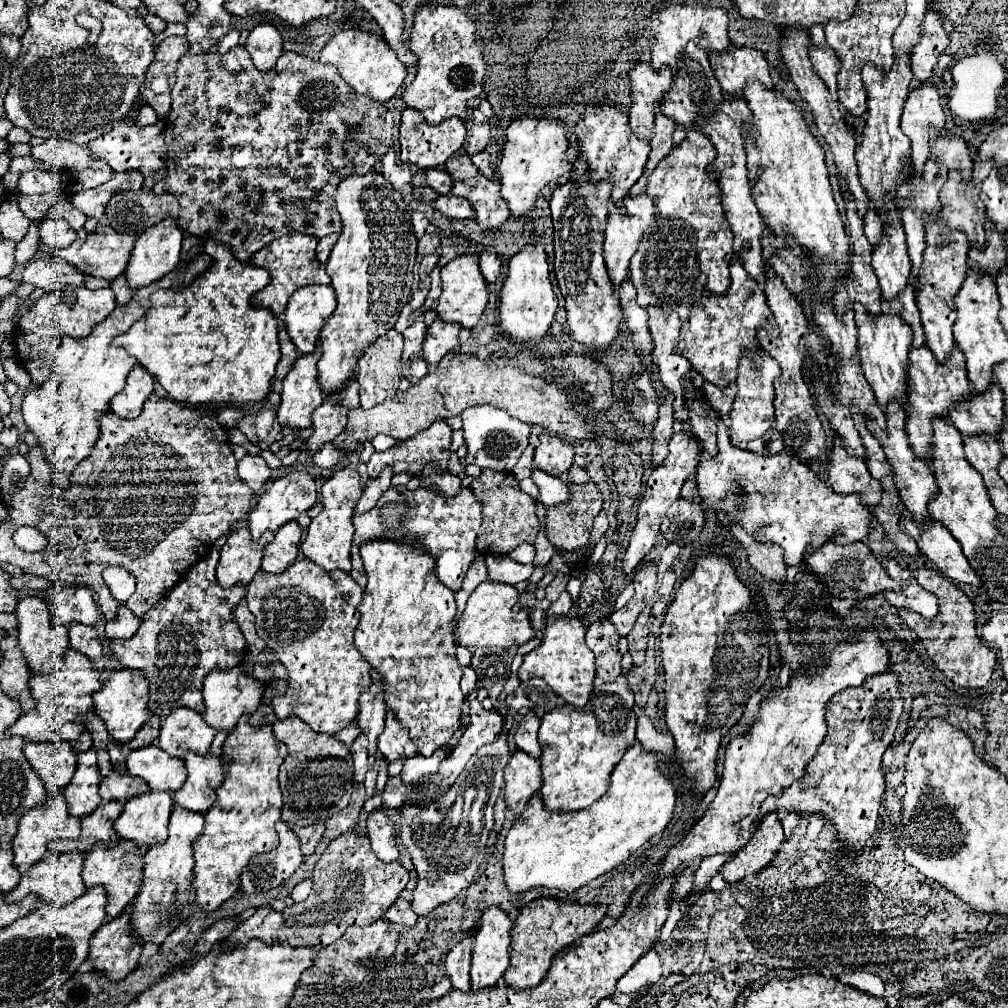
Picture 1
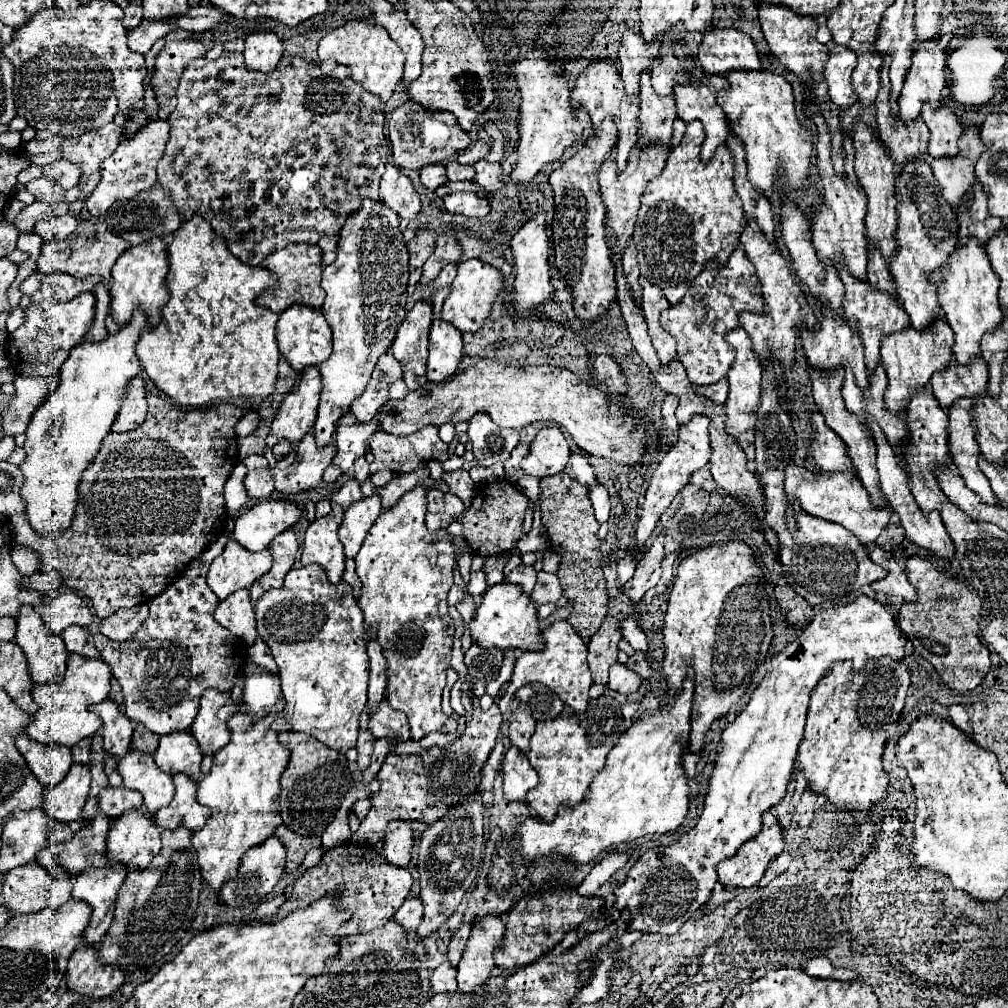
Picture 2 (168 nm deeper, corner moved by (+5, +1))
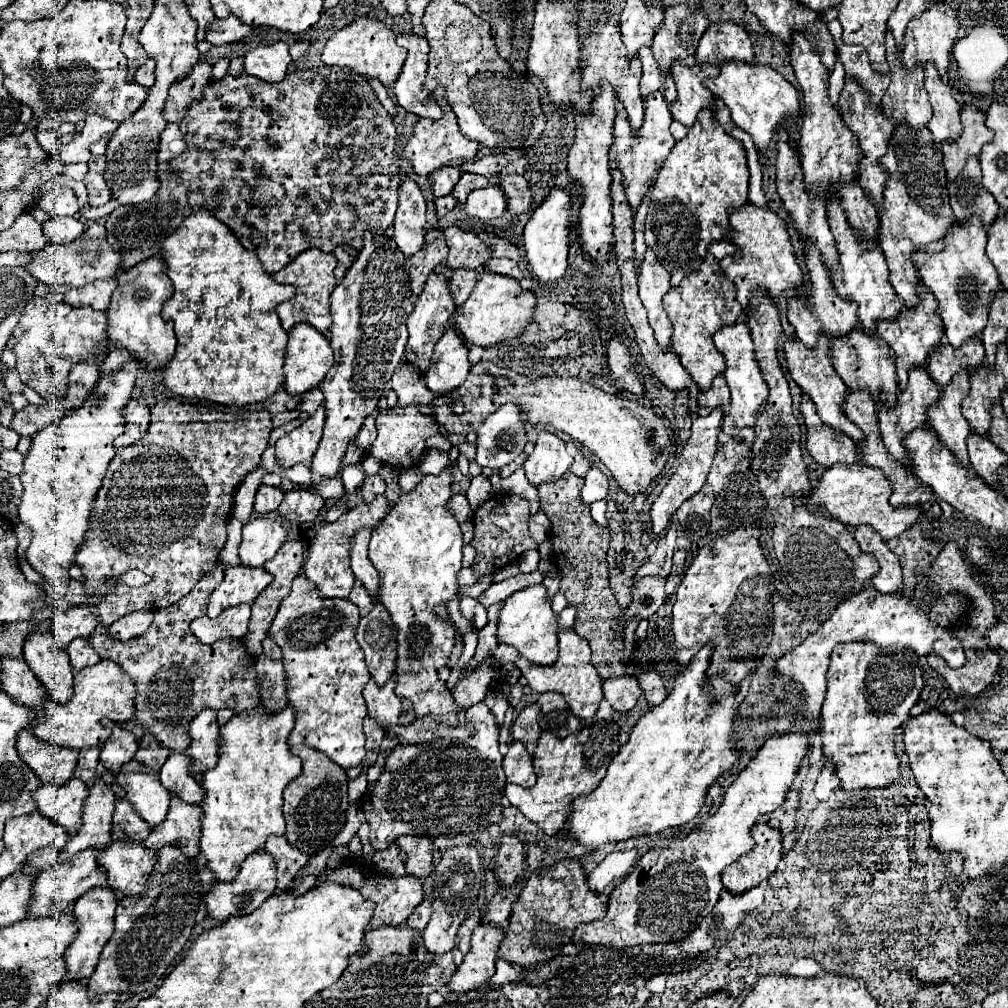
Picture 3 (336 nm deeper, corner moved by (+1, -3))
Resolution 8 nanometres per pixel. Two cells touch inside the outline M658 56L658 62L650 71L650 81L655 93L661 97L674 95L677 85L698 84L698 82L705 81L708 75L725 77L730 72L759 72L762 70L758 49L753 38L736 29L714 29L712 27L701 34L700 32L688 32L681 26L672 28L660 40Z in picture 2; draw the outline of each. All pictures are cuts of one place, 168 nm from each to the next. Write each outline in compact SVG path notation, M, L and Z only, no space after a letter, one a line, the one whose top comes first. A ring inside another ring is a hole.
M684 27L672 28L660 40L659 60L650 71L650 81L653 90L661 97L674 95L677 85L698 84L705 81L708 75L703 70L698 59L699 44L702 41L700 32L688 32Z
M708 29L702 33L698 59L706 75L728 76L730 72L762 70L753 38L736 29Z

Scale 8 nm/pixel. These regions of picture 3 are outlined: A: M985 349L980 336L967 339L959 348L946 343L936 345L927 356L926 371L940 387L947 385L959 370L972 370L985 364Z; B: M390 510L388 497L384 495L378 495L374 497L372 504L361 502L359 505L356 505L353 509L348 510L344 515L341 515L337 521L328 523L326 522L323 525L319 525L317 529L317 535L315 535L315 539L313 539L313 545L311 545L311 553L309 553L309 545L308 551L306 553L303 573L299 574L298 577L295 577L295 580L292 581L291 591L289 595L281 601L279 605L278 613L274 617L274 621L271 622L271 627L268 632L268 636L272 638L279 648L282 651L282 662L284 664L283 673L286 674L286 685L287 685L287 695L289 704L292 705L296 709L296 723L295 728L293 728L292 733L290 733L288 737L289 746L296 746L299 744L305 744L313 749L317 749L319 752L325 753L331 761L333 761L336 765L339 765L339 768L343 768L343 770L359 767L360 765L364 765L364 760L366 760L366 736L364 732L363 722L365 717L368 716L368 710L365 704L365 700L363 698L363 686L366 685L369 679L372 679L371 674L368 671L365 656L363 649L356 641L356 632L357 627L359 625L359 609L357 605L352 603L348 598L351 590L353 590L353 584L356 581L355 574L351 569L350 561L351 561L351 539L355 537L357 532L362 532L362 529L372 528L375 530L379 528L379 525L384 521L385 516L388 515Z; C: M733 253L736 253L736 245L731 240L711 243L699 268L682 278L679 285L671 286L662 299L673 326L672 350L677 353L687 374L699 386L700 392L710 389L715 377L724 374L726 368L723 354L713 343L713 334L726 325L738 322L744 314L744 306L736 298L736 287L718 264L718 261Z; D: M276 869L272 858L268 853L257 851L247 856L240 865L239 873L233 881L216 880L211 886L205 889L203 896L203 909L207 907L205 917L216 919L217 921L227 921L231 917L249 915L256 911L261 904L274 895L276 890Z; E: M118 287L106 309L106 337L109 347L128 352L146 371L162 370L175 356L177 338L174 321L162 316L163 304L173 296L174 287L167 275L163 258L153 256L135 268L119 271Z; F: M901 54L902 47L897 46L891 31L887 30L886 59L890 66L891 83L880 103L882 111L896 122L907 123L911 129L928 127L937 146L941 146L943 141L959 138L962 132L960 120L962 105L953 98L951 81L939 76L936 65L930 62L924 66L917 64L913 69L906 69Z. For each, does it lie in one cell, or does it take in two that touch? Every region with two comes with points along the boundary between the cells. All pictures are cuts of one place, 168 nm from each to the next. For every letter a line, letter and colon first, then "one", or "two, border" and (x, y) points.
A: one
B: two, border (303, 572), (322, 598), (347, 598)
C: one
D: one
E: one
F: two, border (924, 66), (923, 85), (931, 107), (931, 116), (926, 125)

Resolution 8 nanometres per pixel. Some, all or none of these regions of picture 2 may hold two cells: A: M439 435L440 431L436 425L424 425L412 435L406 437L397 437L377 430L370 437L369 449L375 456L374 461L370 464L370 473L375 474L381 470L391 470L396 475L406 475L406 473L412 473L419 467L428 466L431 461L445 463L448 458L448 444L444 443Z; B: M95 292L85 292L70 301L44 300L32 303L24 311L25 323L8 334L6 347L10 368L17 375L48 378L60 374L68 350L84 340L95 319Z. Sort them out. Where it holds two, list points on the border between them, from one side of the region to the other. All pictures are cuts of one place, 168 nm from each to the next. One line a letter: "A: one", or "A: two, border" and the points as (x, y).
A: one
B: one

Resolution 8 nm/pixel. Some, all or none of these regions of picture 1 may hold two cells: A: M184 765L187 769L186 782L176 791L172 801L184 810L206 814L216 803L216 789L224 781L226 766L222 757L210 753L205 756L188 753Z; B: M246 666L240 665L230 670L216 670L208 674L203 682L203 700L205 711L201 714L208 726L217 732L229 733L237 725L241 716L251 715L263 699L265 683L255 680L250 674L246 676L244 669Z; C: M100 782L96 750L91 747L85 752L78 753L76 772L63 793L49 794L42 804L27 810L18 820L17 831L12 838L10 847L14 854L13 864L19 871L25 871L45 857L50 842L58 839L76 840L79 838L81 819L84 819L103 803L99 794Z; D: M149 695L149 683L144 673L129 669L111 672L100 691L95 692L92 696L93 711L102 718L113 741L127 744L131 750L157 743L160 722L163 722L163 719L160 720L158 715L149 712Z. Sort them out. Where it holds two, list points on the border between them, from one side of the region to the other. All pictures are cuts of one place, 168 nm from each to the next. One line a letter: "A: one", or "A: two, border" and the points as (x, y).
A: one
B: one
C: two, border (63, 793), (67, 811), (80, 819)
D: two, border (151, 713), (131, 740), (126, 743)

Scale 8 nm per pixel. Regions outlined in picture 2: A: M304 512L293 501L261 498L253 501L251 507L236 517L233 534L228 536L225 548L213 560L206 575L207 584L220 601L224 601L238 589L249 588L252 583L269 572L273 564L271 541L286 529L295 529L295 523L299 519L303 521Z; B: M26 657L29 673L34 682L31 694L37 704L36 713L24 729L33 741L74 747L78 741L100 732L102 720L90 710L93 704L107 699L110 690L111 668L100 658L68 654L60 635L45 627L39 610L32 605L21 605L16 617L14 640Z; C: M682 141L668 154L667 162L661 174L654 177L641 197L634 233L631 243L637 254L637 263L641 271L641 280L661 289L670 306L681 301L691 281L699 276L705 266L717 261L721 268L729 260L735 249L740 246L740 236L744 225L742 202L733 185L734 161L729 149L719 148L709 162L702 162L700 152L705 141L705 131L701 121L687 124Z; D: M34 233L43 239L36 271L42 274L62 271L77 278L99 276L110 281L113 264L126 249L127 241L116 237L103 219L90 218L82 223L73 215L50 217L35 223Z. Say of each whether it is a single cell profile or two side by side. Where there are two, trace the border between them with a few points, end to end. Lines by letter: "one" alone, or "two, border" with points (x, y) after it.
A: two, border (230, 535), (244, 548), (255, 552), (269, 546)
B: two, border (68, 654), (65, 662), (65, 671), (61, 680), (56, 683), (34, 684)
C: one
D: two, border (80, 222), (64, 238), (60, 240), (49, 239), (44, 242)

